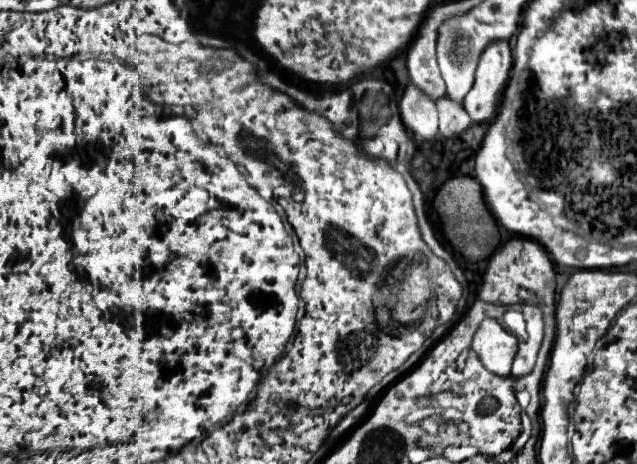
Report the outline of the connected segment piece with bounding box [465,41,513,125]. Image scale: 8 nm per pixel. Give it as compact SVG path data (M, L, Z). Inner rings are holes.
M497 41L489 45L481 55L475 83L465 97L465 111L469 111L469 117L475 125L495 117L499 97L509 81L511 63L513 59L507 41Z

